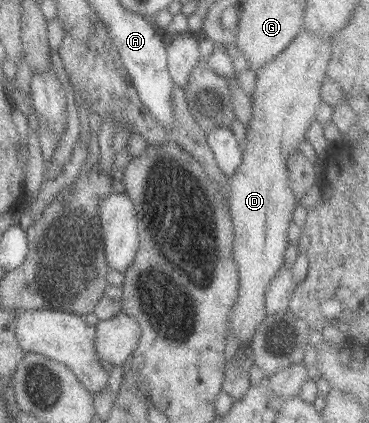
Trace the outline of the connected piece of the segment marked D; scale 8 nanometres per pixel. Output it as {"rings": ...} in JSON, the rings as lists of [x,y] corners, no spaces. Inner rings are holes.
{"rings":[[[299,31],[299,35],[279,52],[271,61],[261,66],[256,72],[256,81],[250,95],[251,117],[245,127],[245,139],[242,141],[242,153],[239,165],[228,178],[227,208],[230,220],[233,221],[233,261],[237,265],[238,285],[237,301],[228,317],[226,337],[231,335],[237,339],[238,348],[248,351],[253,341],[257,326],[263,319],[263,293],[269,281],[277,273],[283,263],[283,253],[287,247],[287,231],[291,222],[291,212],[298,202],[289,187],[287,177],[287,156],[298,151],[299,144],[304,141],[309,124],[323,102],[319,98],[319,87],[325,77],[325,67],[329,63],[331,45],[329,41],[313,39],[307,31]]]}

